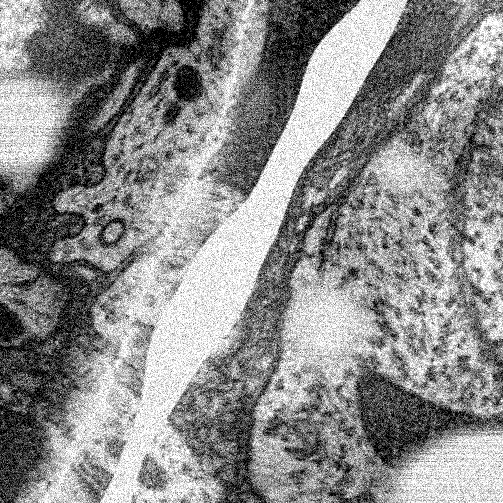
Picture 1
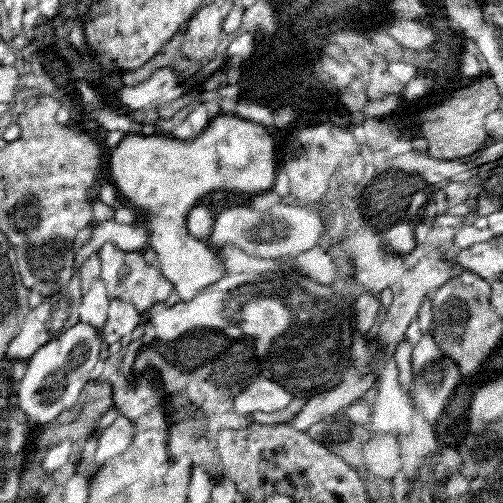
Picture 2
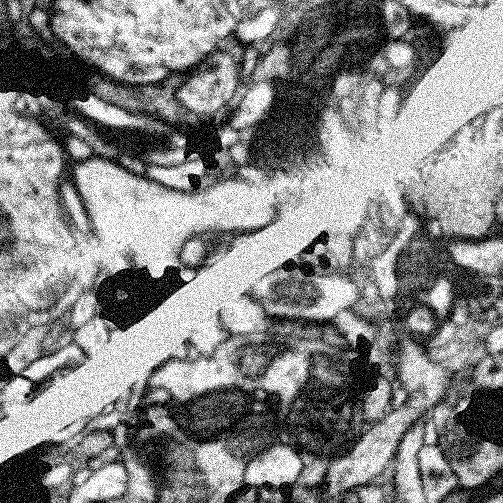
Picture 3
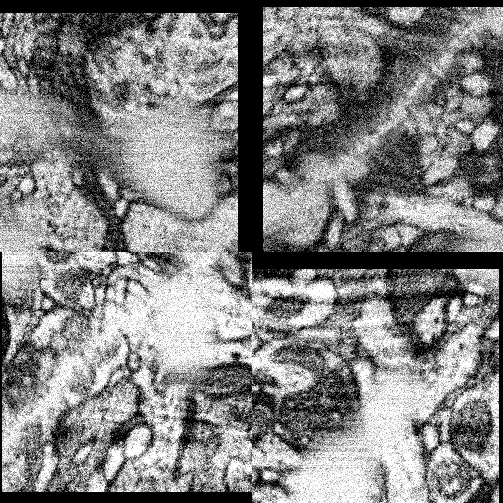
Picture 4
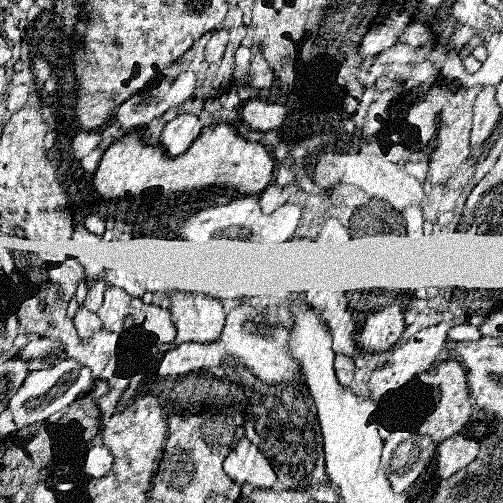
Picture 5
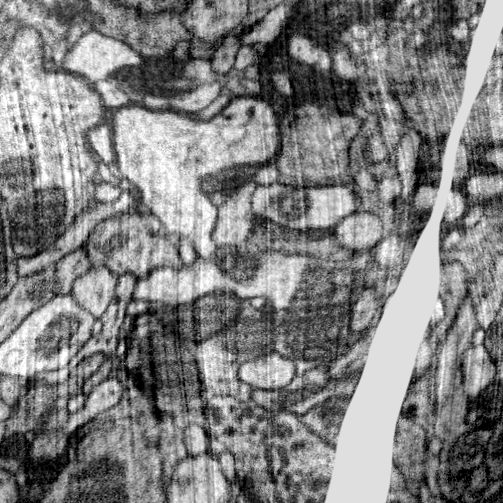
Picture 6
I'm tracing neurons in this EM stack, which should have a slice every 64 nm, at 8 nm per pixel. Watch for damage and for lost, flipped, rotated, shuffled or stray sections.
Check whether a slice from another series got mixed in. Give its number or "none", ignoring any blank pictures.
1

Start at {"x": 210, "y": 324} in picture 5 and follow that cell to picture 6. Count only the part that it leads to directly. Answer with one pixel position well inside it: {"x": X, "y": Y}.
{"x": 163, "y": 150}

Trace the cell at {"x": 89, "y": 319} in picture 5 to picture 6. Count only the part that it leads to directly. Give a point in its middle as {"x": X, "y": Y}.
{"x": 97, "y": 290}

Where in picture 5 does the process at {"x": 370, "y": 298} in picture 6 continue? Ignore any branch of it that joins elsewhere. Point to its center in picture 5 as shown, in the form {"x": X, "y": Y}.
{"x": 345, "y": 369}

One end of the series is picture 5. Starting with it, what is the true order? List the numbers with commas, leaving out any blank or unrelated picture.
5, 4, 2, 3, 6

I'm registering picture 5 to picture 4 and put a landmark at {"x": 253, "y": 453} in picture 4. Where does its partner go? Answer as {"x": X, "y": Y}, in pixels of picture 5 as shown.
{"x": 234, "y": 459}

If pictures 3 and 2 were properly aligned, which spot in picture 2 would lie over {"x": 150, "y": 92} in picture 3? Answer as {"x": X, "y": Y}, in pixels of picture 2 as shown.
{"x": 157, "y": 60}

